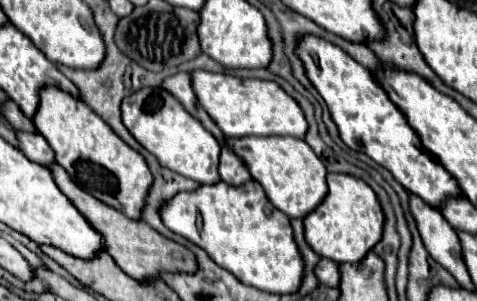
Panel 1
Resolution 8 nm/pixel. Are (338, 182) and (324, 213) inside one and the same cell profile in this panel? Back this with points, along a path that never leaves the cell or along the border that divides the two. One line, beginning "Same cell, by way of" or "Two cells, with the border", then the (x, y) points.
Same cell, by way of (334, 199)

